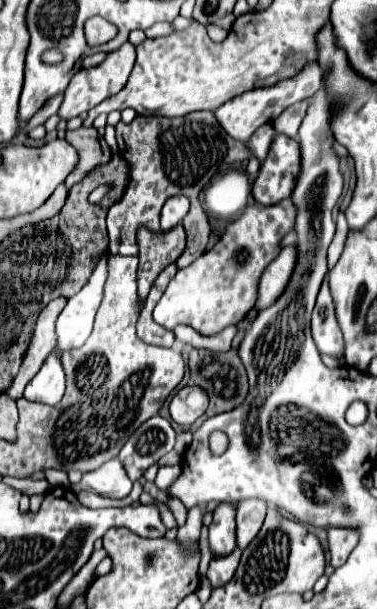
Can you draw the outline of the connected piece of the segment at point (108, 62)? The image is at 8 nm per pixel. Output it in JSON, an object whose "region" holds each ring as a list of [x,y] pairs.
{"region":[[[125,43],[119,49],[111,51],[107,55],[107,59],[103,63],[99,63],[97,67],[82,68],[77,71],[73,75],[69,87],[65,89],[65,99],[63,99],[63,105],[59,109],[59,117],[61,119],[79,117],[81,113],[87,113],[89,109],[93,109],[95,105],[99,105],[103,99],[119,93],[119,89],[123,89],[125,83],[127,83],[127,77],[129,77],[131,69],[133,69],[133,63],[135,63],[135,47],[131,43]]]}

